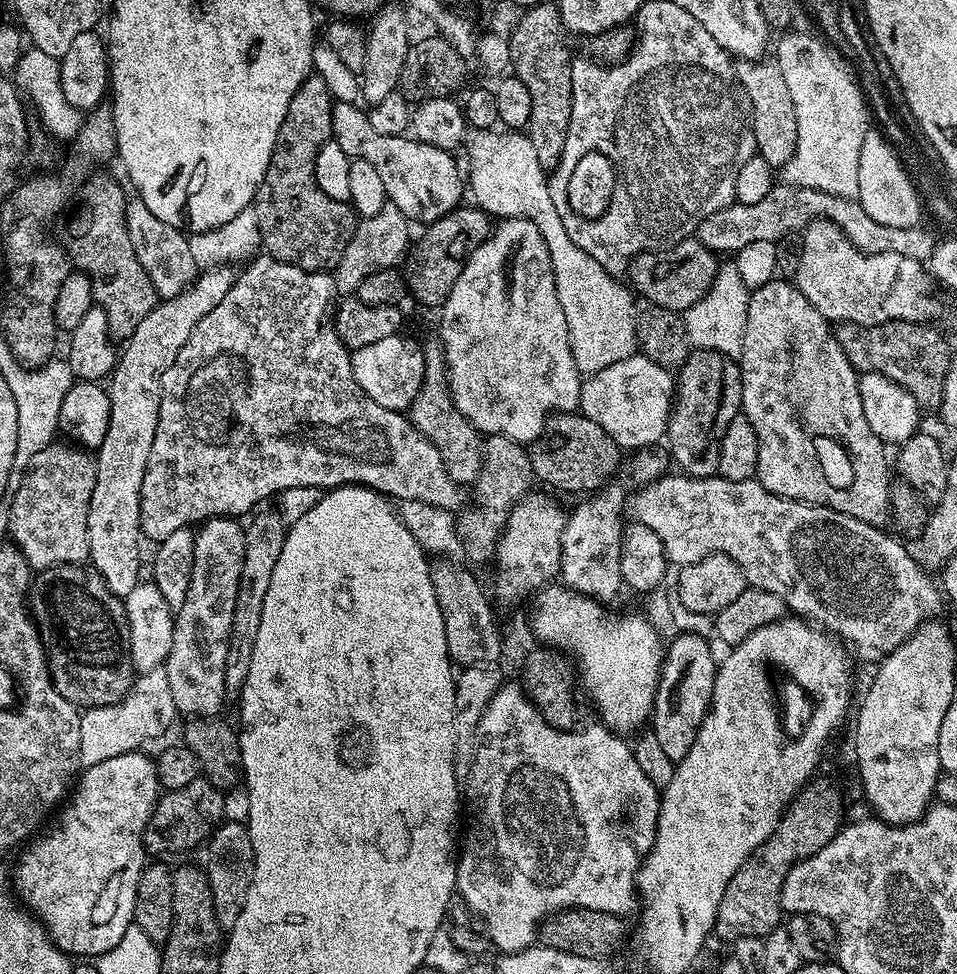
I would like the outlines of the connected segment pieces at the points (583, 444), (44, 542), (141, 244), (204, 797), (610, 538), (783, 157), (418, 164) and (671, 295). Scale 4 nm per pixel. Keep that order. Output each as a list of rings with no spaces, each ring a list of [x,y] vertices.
[[[579,411],[558,412],[549,416],[542,434],[537,440],[533,440],[528,448],[532,474],[539,483],[541,480],[542,483],[549,484],[552,488],[561,488],[564,492],[588,492],[584,494],[592,494],[603,489],[615,477],[612,475],[620,468],[620,456],[622,449],[616,445],[614,438],[610,438],[610,434],[606,434],[606,430],[598,426],[598,422]]]
[[[53,442],[46,450],[34,454],[34,458],[23,469],[24,477],[21,478],[20,485],[18,480],[6,504],[8,536],[11,543],[28,559],[28,567],[32,570],[55,568],[58,564],[78,564],[88,560],[86,518],[90,498],[94,494],[96,461],[83,447],[60,443]]]
[[[139,198],[129,199],[124,217],[128,227],[127,243],[132,245],[140,265],[148,271],[148,277],[156,290],[157,297],[167,298],[183,292],[198,275],[196,262],[188,249],[188,236],[181,229],[170,226],[170,222],[154,218],[154,214],[146,210],[146,206]]]
[[[203,778],[173,792],[165,791],[156,802],[150,822],[146,822],[145,853],[152,858],[164,858],[167,852],[188,852],[199,844],[201,847],[225,819],[224,796],[221,789],[215,788],[210,781]]]
[[[609,483],[599,494],[593,495],[585,504],[577,506],[568,516],[568,524],[564,528],[562,538],[562,562],[560,563],[559,579],[573,592],[580,592],[583,596],[591,596],[597,602],[608,602],[619,594],[622,589],[620,575],[620,550],[625,531],[625,521],[620,521],[620,503],[625,503],[626,492],[616,485]]]
[[[761,58],[755,62],[741,63],[738,68],[738,79],[747,103],[750,105],[757,153],[769,163],[772,169],[780,170],[794,154],[798,126],[794,114],[794,102],[790,98],[786,78],[782,78],[779,63],[769,60]]]
[[[333,103],[332,134],[348,157],[365,160],[378,169],[378,175],[386,185],[389,201],[398,206],[398,210],[402,210],[409,221],[421,220],[421,225],[427,226],[461,207],[463,200],[460,199],[466,196],[466,180],[452,152],[424,144],[408,134],[378,134],[378,130],[370,126],[368,113],[360,104]]]
[[[689,238],[669,248],[635,256],[630,265],[630,284],[639,295],[641,292],[645,296],[648,304],[683,314],[710,290],[718,271],[716,260],[717,253],[711,252],[700,240]]]

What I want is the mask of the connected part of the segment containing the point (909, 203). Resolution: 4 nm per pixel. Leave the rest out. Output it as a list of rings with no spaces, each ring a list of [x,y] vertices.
[[[870,130],[866,138],[862,138],[862,155],[858,158],[856,199],[860,201],[862,210],[866,210],[866,214],[870,214],[874,222],[882,222],[882,226],[915,228],[921,223],[921,199],[913,177],[900,161],[891,141],[880,130]]]

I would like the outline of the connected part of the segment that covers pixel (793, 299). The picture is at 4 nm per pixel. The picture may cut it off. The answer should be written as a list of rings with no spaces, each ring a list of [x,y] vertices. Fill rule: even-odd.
[[[773,278],[760,288],[751,289],[746,310],[746,334],[742,338],[742,350],[738,357],[740,377],[742,378],[742,415],[754,426],[758,434],[758,466],[755,479],[766,490],[791,500],[801,500],[803,504],[820,504],[823,508],[838,510],[842,514],[850,514],[850,518],[858,518],[867,524],[884,526],[889,523],[892,507],[890,506],[890,460],[884,457],[886,445],[884,441],[870,430],[870,422],[866,422],[866,414],[862,410],[862,394],[860,393],[860,376],[856,367],[846,358],[842,346],[838,342],[833,325],[802,294],[795,283],[784,278]]]

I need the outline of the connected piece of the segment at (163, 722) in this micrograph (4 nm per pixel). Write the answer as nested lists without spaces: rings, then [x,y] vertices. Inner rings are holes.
[[[164,667],[137,675],[129,687],[127,696],[113,704],[100,704],[97,708],[87,709],[81,715],[81,765],[106,762],[106,758],[118,758],[118,754],[123,752],[143,749],[144,743],[151,736],[160,736],[171,726],[175,716],[178,716],[178,709],[174,702],[174,694],[170,694],[170,678]]]

